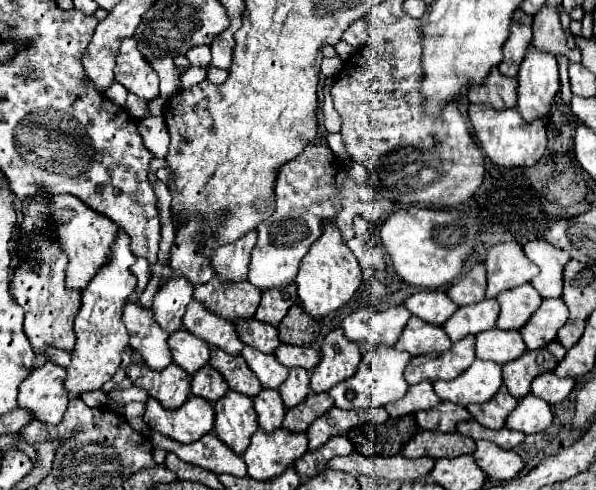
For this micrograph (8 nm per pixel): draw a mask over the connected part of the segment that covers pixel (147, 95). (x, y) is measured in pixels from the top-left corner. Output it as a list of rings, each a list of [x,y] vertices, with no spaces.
[[[122,39],[114,67],[116,81],[144,101],[158,97],[158,75],[138,51],[134,39]]]

